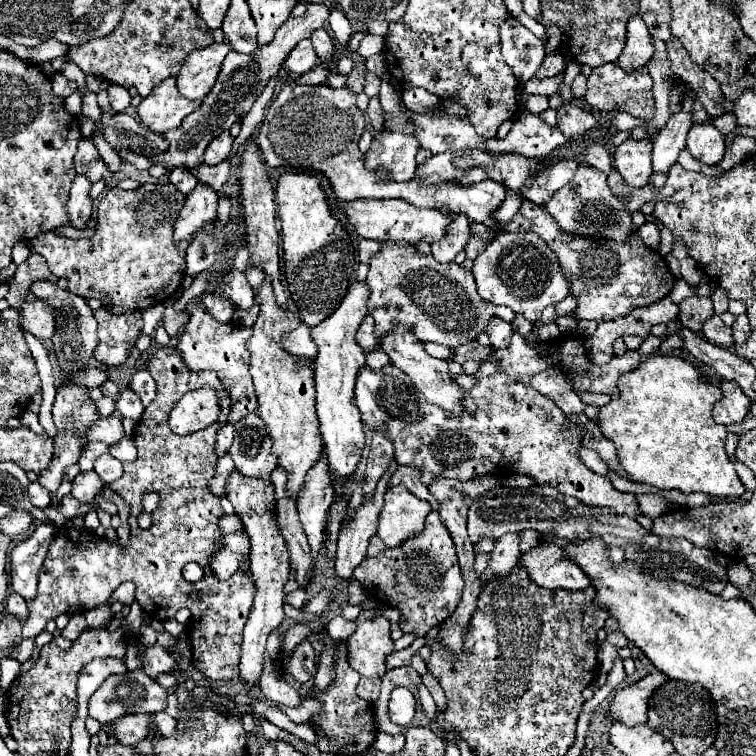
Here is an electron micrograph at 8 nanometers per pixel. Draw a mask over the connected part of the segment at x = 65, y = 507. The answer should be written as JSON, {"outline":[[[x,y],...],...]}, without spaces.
{"outline":[[[64,496],[62,500],[60,500],[60,504],[58,504],[58,512],[62,512],[66,518],[74,518],[74,516],[80,516],[80,514],[84,514],[88,510],[88,506],[84,506],[84,504],[80,504],[74,496]]]}

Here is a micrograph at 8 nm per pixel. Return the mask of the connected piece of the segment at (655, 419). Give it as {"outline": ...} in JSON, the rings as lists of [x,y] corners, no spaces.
{"outline":[[[648,356],[636,370],[624,374],[618,380],[618,394],[600,408],[600,432],[604,438],[616,444],[616,452],[624,470],[632,476],[634,482],[644,482],[662,490],[680,490],[680,492],[706,492],[712,496],[732,496],[738,498],[744,494],[744,484],[740,482],[734,464],[728,460],[724,440],[726,426],[712,420],[712,406],[720,400],[720,386],[712,384],[692,362],[680,356]]]}

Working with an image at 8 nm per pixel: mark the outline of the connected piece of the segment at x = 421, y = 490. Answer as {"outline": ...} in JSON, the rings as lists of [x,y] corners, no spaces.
{"outline":[[[400,466],[394,474],[392,474],[392,484],[404,484],[414,496],[418,496],[421,500],[430,502],[432,508],[438,508],[438,500],[432,496],[426,484],[420,480],[420,468],[414,466]]]}

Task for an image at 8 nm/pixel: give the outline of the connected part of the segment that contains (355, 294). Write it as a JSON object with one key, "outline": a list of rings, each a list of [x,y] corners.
{"outline":[[[354,282],[344,296],[342,304],[328,316],[328,320],[320,322],[312,328],[312,340],[318,346],[318,356],[314,364],[314,380],[316,380],[316,412],[320,420],[320,434],[324,440],[324,452],[329,466],[340,478],[352,476],[362,450],[364,450],[364,424],[360,420],[360,410],[354,404],[354,380],[358,370],[366,364],[366,356],[362,348],[356,344],[354,334],[360,326],[360,318],[368,314],[366,308],[368,288],[364,282]]]}

